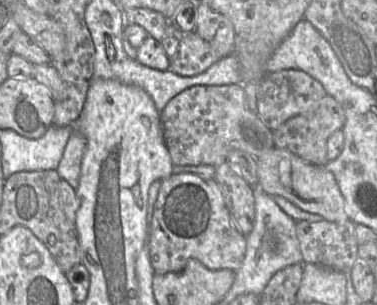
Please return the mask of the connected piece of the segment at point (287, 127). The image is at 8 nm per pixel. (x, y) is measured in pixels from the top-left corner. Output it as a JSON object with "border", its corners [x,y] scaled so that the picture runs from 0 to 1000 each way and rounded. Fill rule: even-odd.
{"border":[[[870,308],[814,364],[759,397],[724,430],[727,475],[759,489],[804,525],[841,544],[862,544],[867,518],[867,462],[878,439],[907,426],[915,403],[915,370],[899,334]]]}

